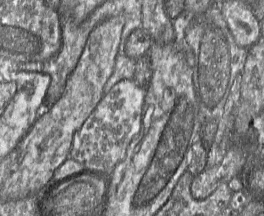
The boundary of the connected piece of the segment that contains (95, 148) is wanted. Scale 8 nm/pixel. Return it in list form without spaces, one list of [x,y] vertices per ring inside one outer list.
[[[121,80],[99,101],[73,137],[70,157],[87,169],[111,175],[115,166],[126,155],[126,150],[142,127],[142,108],[146,89],[133,80]]]

